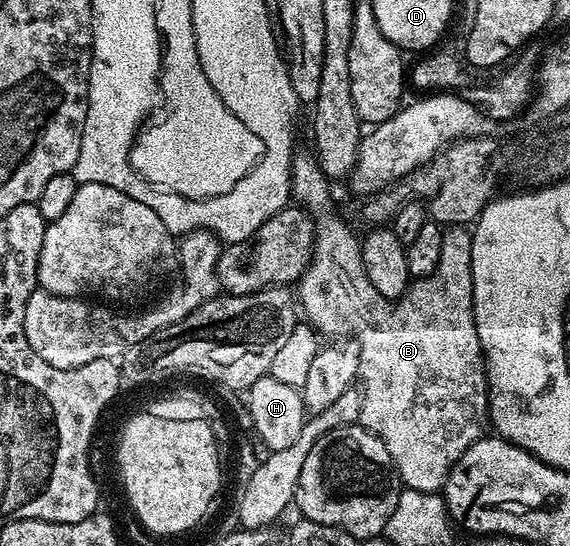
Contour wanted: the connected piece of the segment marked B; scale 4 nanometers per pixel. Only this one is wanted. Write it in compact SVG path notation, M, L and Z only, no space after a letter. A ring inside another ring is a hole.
M330 212L323 220L314 220L314 250L310 265L297 281L296 300L301 311L306 311L305 319L323 337L350 337L358 345L361 427L384 442L405 487L437 493L460 454L482 439L488 428L486 361L474 321L471 233L462 226L447 227L442 233L436 270L430 276L415 279L400 299L389 300L372 286L364 270L359 237L354 237L337 214Z

